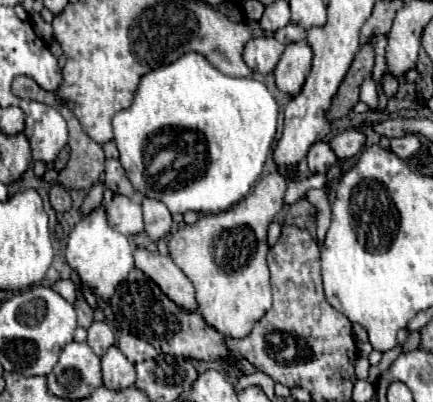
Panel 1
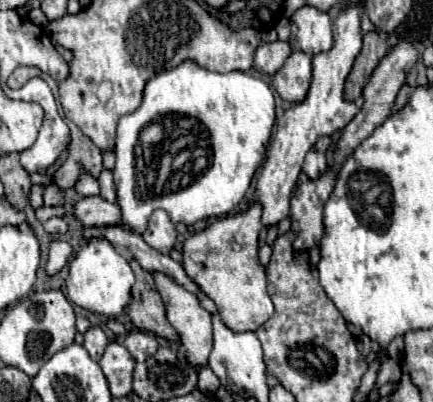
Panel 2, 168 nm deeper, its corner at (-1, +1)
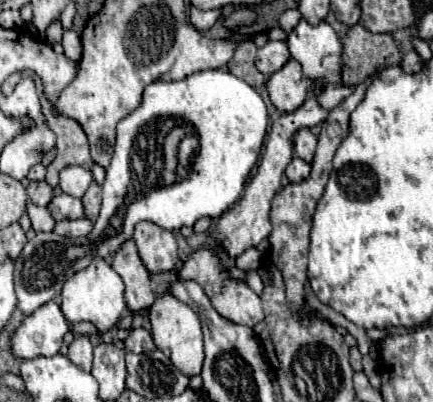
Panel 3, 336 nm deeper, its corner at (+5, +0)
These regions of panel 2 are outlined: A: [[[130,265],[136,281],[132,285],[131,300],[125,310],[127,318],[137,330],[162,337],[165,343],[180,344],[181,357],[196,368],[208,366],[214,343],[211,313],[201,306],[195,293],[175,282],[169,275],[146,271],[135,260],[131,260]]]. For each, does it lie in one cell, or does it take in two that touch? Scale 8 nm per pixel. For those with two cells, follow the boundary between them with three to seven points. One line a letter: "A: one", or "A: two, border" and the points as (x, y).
A: two, border (152, 272), (154, 285), (163, 303), (166, 318), (178, 334), (180, 343)

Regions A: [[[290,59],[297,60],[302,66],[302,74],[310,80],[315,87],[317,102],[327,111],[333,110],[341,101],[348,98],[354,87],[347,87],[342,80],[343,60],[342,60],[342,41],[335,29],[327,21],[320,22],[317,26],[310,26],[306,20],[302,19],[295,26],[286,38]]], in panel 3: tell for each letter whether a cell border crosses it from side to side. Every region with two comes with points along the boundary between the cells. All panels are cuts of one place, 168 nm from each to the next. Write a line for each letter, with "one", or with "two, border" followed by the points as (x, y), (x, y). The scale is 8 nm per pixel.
A: one

